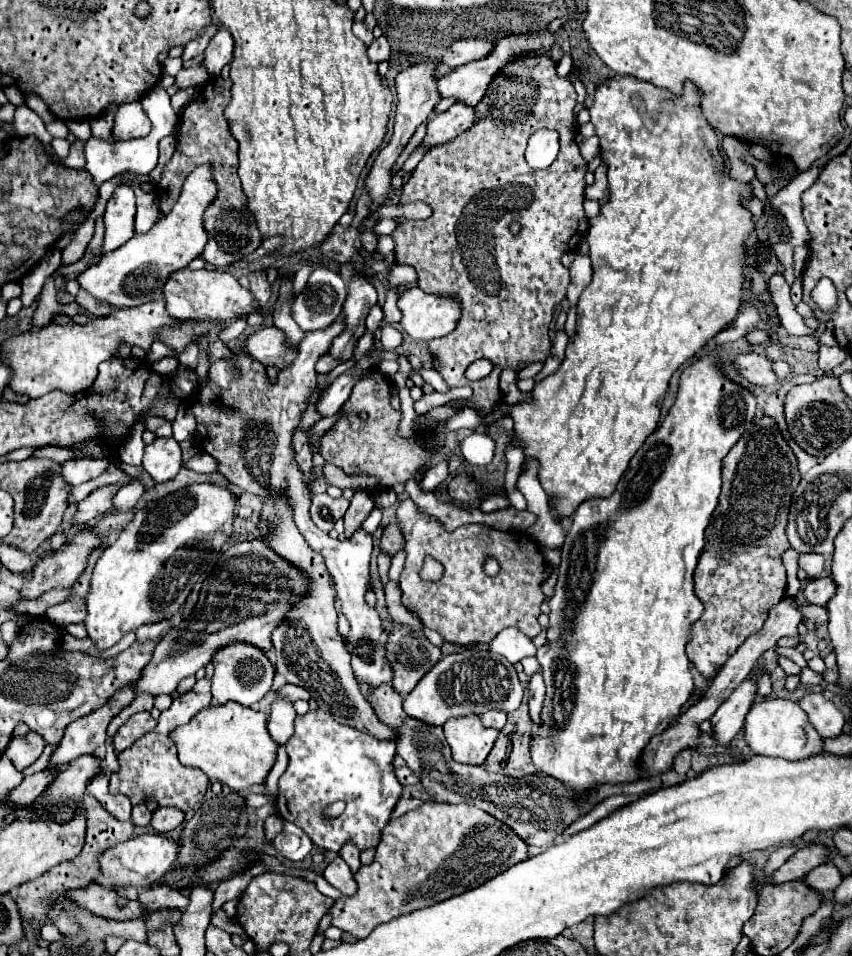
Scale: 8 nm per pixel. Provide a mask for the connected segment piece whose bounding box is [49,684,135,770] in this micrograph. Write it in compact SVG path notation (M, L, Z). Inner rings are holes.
M131 684L117 690L117 694L113 696L111 704L105 704L103 708L99 708L97 712L91 712L89 716L83 716L79 720L75 720L73 724L69 724L65 728L65 736L61 740L61 744L55 746L51 760L49 760L49 768L61 768L65 770L65 766L75 760L77 756L83 754L91 754L95 752L97 746L105 744L107 736L107 724L109 720L123 708L127 706L131 700L135 698Z

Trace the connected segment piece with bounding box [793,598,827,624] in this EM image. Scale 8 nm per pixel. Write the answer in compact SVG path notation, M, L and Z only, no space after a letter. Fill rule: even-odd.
M793 598L793 602L797 604L797 608L803 614L803 620L811 620L813 624L823 624L827 620L827 610L823 606L813 606L813 604L801 604L797 602L797 598Z

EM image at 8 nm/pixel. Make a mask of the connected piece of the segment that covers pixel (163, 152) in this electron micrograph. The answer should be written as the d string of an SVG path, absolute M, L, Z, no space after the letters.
M169 136L169 138L161 140L161 144L159 144L159 166L161 168L171 160L173 152L175 152L175 138Z

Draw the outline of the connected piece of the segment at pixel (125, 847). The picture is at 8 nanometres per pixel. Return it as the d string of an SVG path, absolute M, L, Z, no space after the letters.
M145 832L145 834L133 836L117 846L101 852L99 866L101 866L101 874L111 878L113 886L117 886L117 888L125 888L127 884L131 884L135 888L151 888L173 866L175 854L177 854L177 844L173 840L165 838L163 834Z

